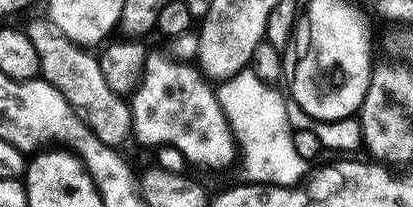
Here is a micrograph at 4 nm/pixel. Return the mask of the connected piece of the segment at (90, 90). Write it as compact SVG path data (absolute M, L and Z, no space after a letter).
M49 19L30 20L24 24L26 37L36 46L36 54L40 58L41 79L60 90L64 98L74 107L75 112L90 127L92 134L100 138L109 148L117 149L127 139L131 139L130 106L119 93L104 82L104 74L98 65L98 56L81 44L74 44Z

